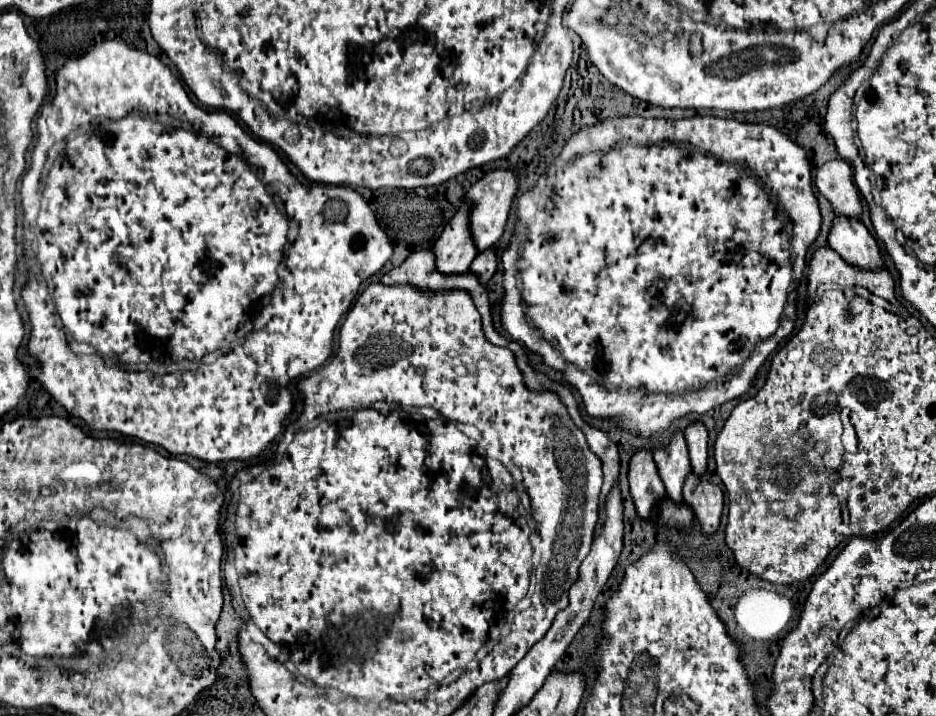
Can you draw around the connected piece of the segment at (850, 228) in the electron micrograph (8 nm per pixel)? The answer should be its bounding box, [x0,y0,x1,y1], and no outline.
[830,219,884,271]

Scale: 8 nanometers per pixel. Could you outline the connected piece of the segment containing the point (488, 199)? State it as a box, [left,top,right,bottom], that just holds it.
[466,169,518,253]

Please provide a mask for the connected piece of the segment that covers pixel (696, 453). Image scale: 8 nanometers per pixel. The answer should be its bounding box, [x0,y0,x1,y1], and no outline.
[686,423,708,477]

